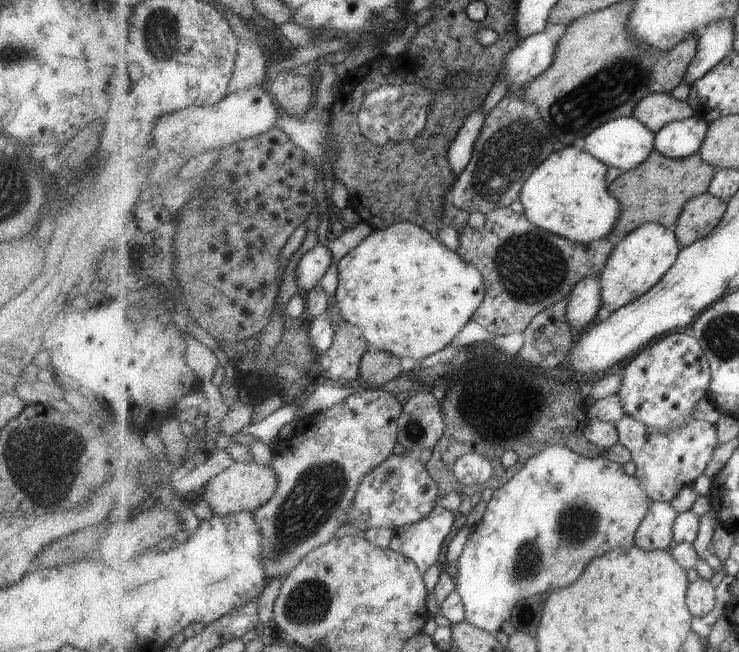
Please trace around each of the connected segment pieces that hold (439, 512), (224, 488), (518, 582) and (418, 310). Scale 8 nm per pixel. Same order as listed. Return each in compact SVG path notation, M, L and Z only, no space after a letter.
M438 504L427 518L398 531L388 549L407 556L424 574L443 552L443 542L455 526L455 513Z
M254 460L234 461L229 468L206 483L201 495L207 500L214 513L220 516L229 516L229 514L235 514L241 510L257 511L261 509L269 503L269 500L273 499L278 488L279 476L273 464L265 467L257 464Z
M553 445L551 448L545 448L537 456L533 456L531 460L519 470L513 478L509 480L504 486L501 486L488 502L488 507L482 521L475 527L471 536L465 546L465 550L458 561L458 574L456 579L456 590L461 594L464 601L464 606L467 612L467 619L470 624L487 630L491 633L496 633L501 630L501 626L505 622L510 621L511 612L517 606L519 600L529 598L535 594L542 594L548 591L558 591L559 589L568 588L571 584L575 584L580 580L581 574L585 572L585 568L597 557L604 556L607 552L613 551L615 548L632 548L636 545L637 528L641 526L641 522L649 512L649 504L652 500L647 496L645 486L641 484L641 480L637 480L637 476L629 476L625 472L625 468L617 462L611 462L603 456L596 458L585 458L577 452L573 452L571 448L562 445Z
M399 222L391 228L374 229L365 242L361 242L339 261L336 270L338 287L335 299L340 314L362 330L363 338L372 349L418 362L454 342L455 336L474 319L487 294L483 274L475 264L469 264L432 233L409 222Z

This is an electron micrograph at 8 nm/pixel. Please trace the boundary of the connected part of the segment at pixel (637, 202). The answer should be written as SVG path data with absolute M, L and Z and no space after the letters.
M655 150L649 159L634 170L624 172L610 184L611 194L621 202L623 210L615 228L612 239L615 241L640 228L643 224L657 222L667 227L674 227L684 207L695 196L706 194L719 170L705 162L701 152L689 158L673 159Z

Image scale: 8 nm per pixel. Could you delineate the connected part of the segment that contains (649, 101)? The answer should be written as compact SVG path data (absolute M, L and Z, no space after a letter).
M654 93L641 100L634 116L657 134L667 124L694 117L696 112L688 100L677 100L670 93Z

